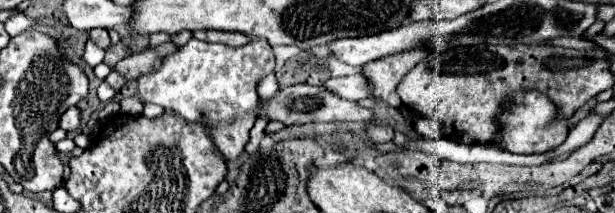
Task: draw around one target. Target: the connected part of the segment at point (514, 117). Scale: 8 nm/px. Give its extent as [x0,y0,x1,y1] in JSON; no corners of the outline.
[496,91,568,155]

